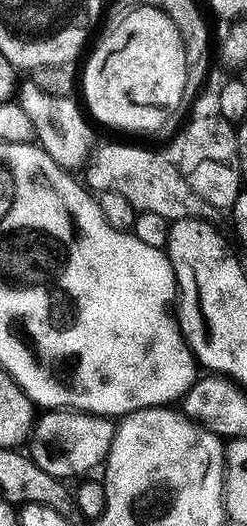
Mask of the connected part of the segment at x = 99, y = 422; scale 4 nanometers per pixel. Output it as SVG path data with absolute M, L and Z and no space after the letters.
M51 409L43 412L35 420L28 438L28 455L50 476L61 479L68 477L85 478L94 468L105 462L108 451L112 447L115 422L109 417L101 417L98 413L80 413L72 409Z

